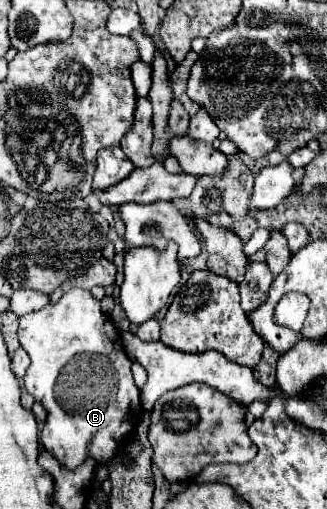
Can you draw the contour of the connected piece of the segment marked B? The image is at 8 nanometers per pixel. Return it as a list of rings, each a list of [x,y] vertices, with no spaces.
[[[74,288],[62,296],[56,304],[46,304],[34,314],[20,318],[20,346],[30,354],[30,368],[26,370],[24,390],[42,402],[48,410],[46,424],[40,432],[42,446],[52,452],[62,466],[74,470],[84,460],[92,458],[96,462],[110,462],[124,444],[124,438],[132,434],[140,422],[140,390],[134,384],[130,372],[130,358],[124,352],[122,338],[114,328],[112,320],[102,312],[100,302],[90,294],[90,290]]]

